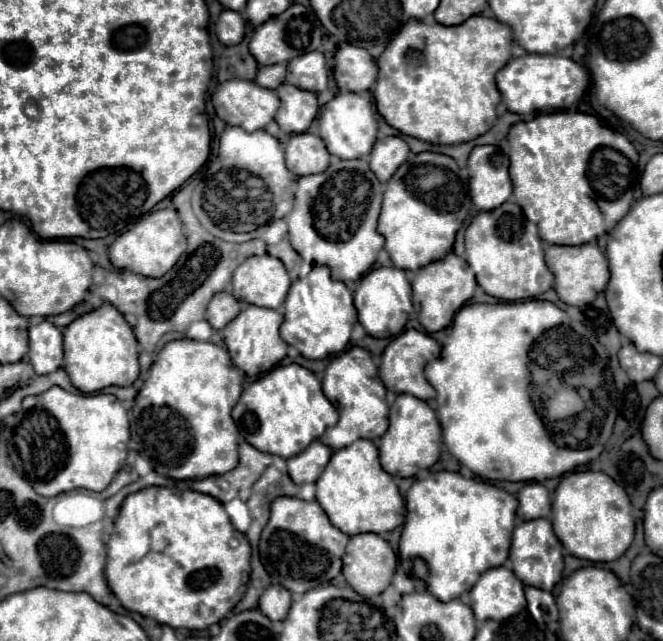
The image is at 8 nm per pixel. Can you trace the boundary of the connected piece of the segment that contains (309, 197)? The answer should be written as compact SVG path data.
M334 156L324 172L300 176L294 208L286 216L292 248L308 264L328 266L332 278L342 282L360 280L384 246L384 238L376 230L382 192L384 186L366 160L340 160Z

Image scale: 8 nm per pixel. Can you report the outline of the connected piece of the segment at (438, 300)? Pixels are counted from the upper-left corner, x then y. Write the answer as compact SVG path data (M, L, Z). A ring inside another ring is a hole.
M450 252L444 260L418 270L412 280L412 300L416 304L418 322L426 328L426 332L444 330L448 324L452 324L454 314L464 306L464 302L472 298L474 288L474 272L470 270L468 262L458 258L454 252Z

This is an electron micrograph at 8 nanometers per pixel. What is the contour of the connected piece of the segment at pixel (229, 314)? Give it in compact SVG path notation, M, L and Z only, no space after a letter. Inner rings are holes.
M228 292L216 294L206 310L206 320L212 328L222 330L228 322L232 322L238 316L238 310L242 310L242 304Z

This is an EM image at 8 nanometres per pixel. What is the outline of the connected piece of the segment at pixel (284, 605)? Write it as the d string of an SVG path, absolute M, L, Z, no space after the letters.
M274 584L274 586L266 588L264 594L260 596L258 610L262 610L262 614L266 614L266 618L276 622L276 620L286 618L288 610L290 610L290 604L292 604L292 594L286 588Z

